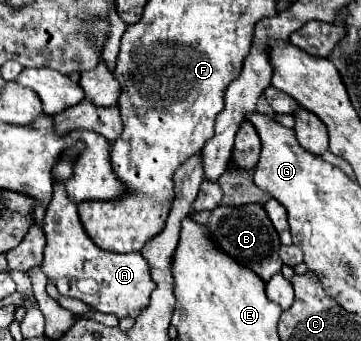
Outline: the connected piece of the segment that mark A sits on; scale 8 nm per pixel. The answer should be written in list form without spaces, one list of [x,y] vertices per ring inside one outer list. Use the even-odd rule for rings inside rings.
[[[77,141],[71,149],[63,153],[63,157],[53,167],[53,199],[45,211],[43,231],[47,235],[45,259],[41,263],[43,273],[51,283],[57,285],[59,293],[65,297],[75,297],[91,305],[101,313],[113,313],[119,319],[123,317],[137,317],[139,311],[149,303],[149,295],[155,289],[155,283],[149,275],[149,265],[141,253],[115,253],[97,247],[91,237],[85,233],[77,203],[67,197],[65,181],[73,177],[75,161],[79,153],[85,149],[83,141]],[[91,281],[91,289],[83,289],[83,283]]]

